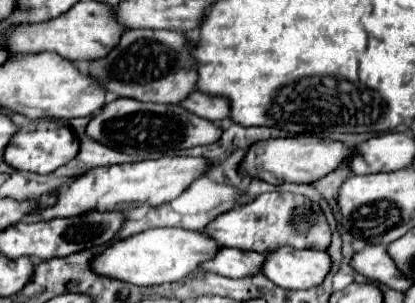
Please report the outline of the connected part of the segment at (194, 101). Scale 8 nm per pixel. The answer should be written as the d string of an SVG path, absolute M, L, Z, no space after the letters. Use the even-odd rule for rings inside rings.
M193 91L189 93L189 97L185 101L181 101L181 105L191 111L197 117L209 119L209 121L221 121L229 115L229 103L221 97L209 97L205 93Z

